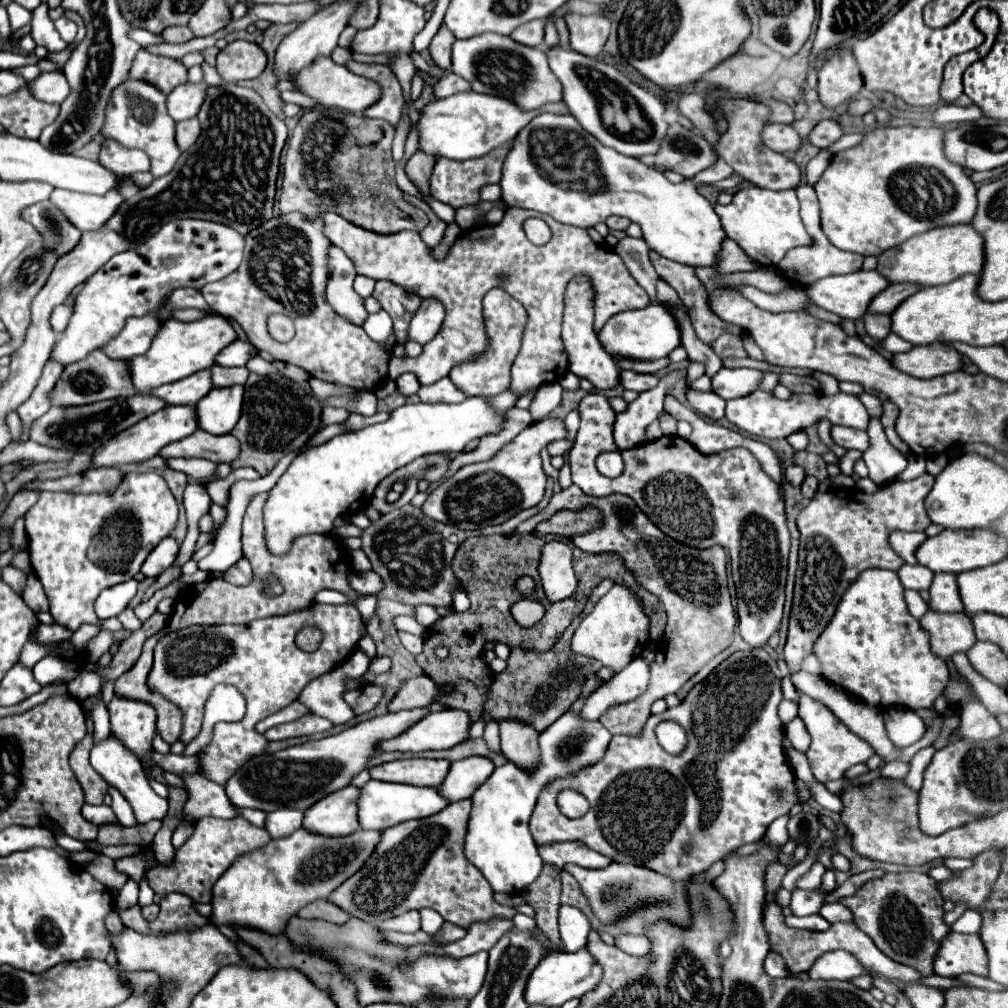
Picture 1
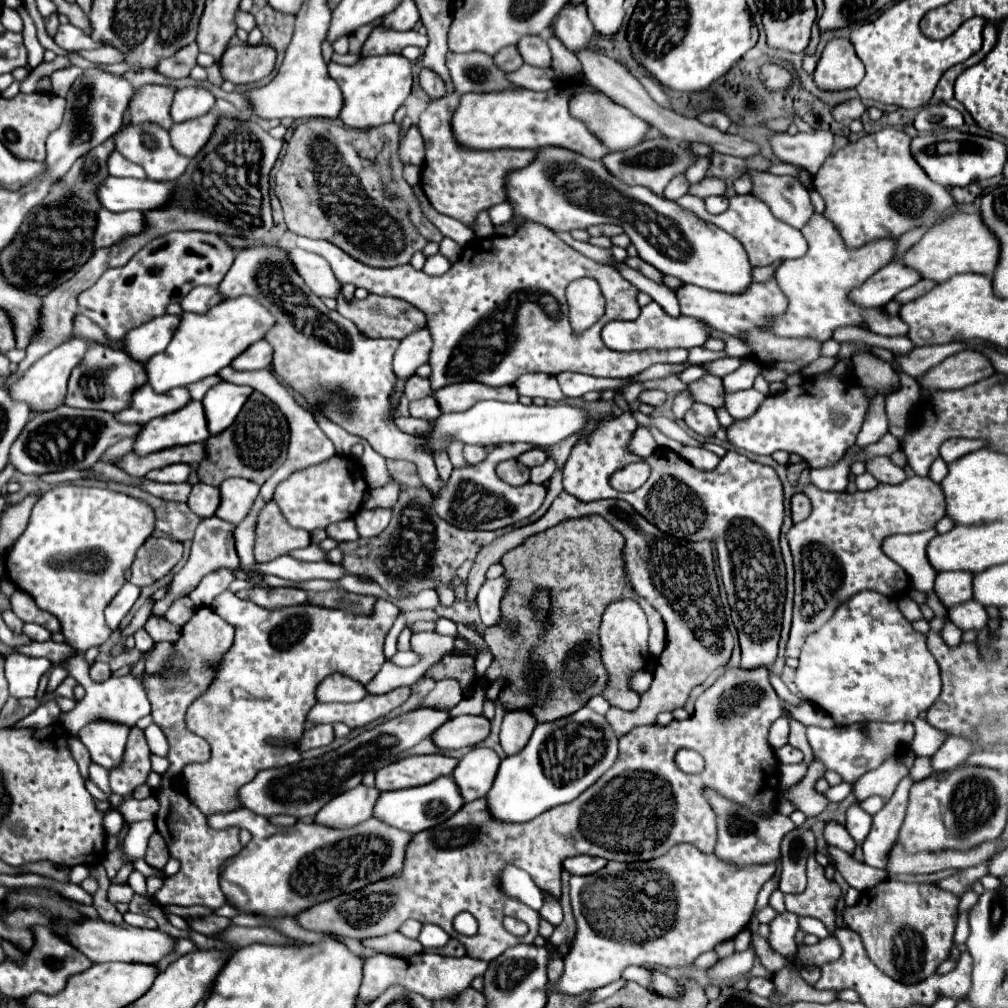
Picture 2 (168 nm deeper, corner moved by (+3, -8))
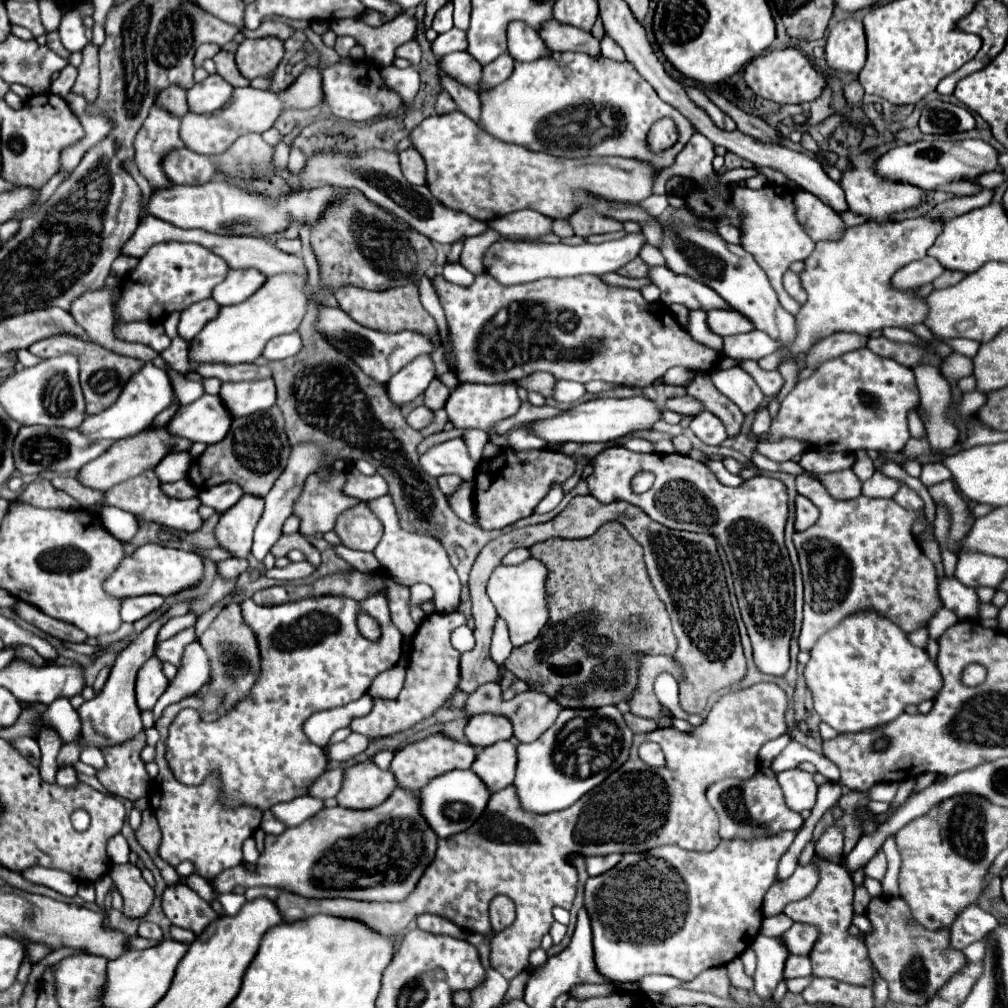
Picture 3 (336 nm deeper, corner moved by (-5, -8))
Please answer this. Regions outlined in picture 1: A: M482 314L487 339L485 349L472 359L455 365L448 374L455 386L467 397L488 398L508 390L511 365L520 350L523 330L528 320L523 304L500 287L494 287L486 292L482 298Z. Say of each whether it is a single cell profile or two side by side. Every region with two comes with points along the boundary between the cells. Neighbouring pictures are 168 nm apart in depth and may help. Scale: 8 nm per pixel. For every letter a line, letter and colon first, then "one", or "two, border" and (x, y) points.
A: one

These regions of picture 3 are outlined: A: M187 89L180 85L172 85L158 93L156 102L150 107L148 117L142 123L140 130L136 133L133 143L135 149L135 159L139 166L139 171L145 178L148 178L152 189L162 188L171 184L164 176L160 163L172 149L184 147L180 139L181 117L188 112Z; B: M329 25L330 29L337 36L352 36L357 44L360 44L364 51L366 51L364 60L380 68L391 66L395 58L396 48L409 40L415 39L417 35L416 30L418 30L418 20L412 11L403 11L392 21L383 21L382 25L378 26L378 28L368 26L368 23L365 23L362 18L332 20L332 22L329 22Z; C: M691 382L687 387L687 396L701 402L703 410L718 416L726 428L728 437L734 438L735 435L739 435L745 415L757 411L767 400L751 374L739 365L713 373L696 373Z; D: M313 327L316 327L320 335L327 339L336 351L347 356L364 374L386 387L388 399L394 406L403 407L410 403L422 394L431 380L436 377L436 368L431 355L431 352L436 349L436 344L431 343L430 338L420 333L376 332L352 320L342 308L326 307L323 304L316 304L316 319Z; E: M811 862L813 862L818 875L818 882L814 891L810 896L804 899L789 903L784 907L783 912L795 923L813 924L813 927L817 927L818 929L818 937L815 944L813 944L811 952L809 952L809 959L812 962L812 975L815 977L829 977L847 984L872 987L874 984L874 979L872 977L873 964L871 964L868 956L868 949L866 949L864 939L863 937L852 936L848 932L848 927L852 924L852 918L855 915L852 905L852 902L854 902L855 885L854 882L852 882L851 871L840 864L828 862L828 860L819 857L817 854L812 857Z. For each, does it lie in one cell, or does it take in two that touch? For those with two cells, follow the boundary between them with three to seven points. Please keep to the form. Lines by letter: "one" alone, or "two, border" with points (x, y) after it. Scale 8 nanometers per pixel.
A: two, border (154, 103), (175, 115), (181, 116)
B: one
C: two, border (710, 372), (711, 381), (745, 414)
D: two, border (430, 353), (418, 354), (401, 368), (385, 384), (386, 386)
E: one

